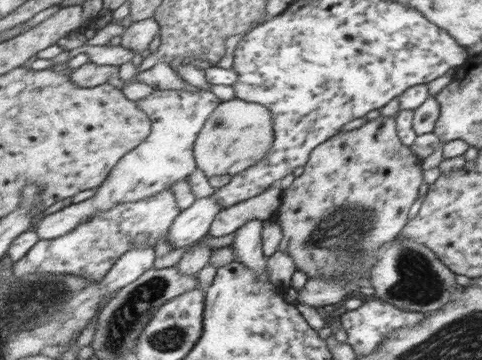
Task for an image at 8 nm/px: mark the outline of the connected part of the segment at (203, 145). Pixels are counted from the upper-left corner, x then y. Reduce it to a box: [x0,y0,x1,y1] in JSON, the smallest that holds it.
[196,97,275,178]

